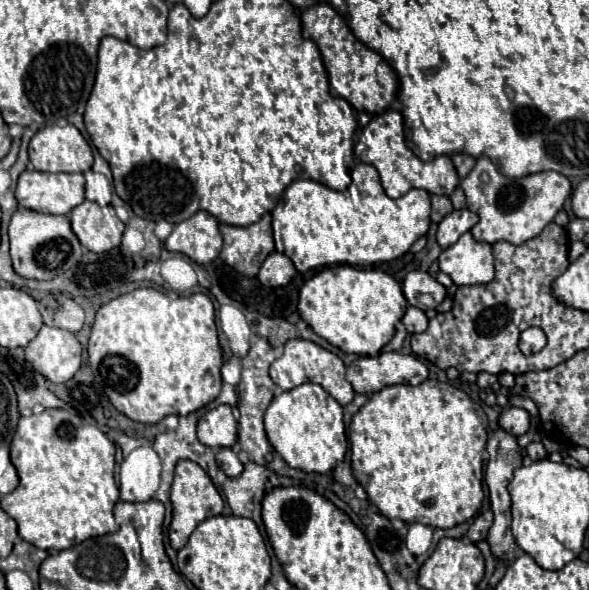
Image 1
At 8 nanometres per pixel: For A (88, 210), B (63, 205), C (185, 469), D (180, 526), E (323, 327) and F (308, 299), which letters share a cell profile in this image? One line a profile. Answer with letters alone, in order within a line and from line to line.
A
B
C D
E F

